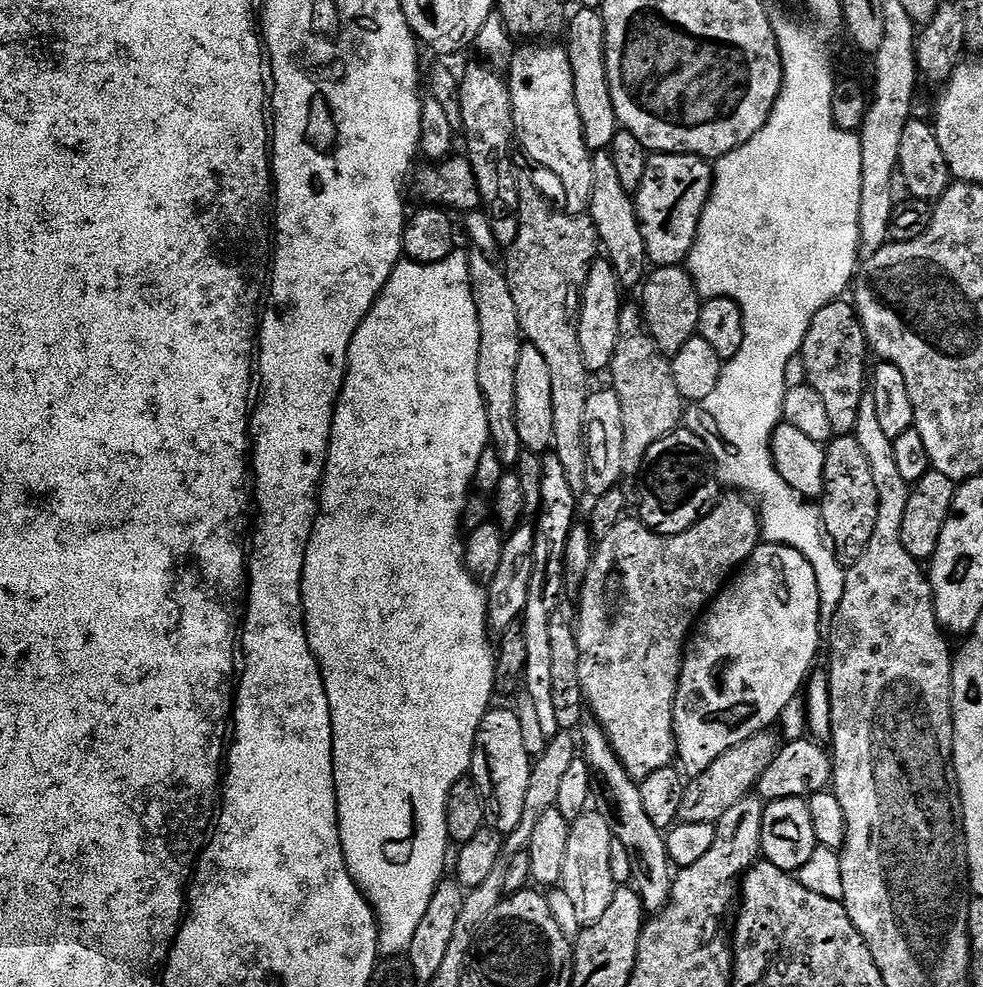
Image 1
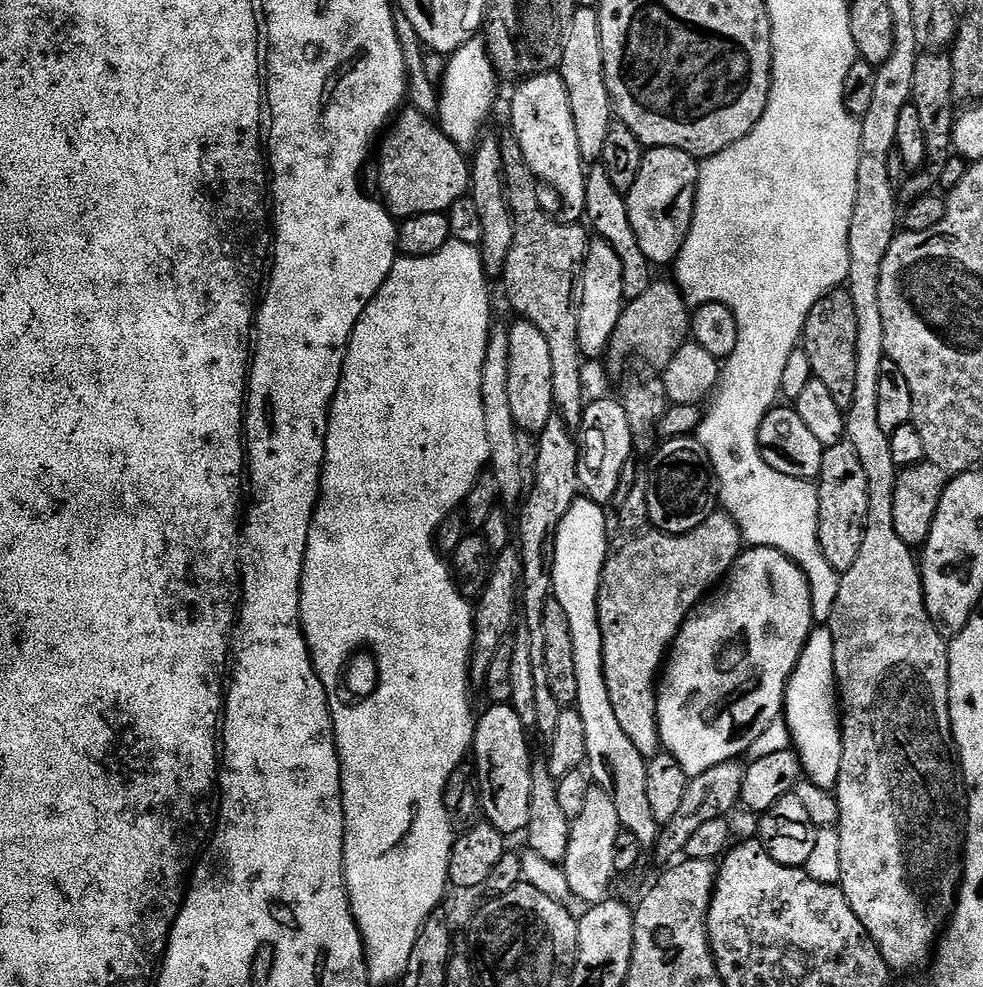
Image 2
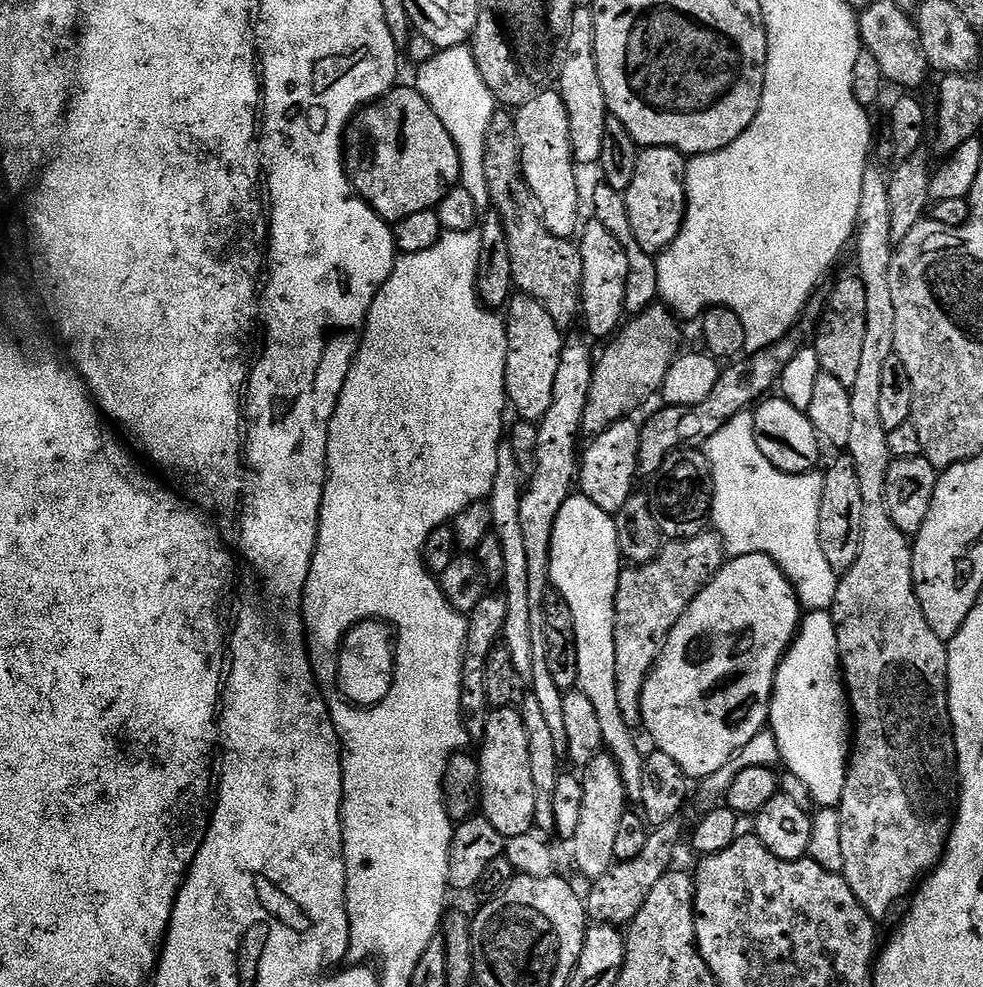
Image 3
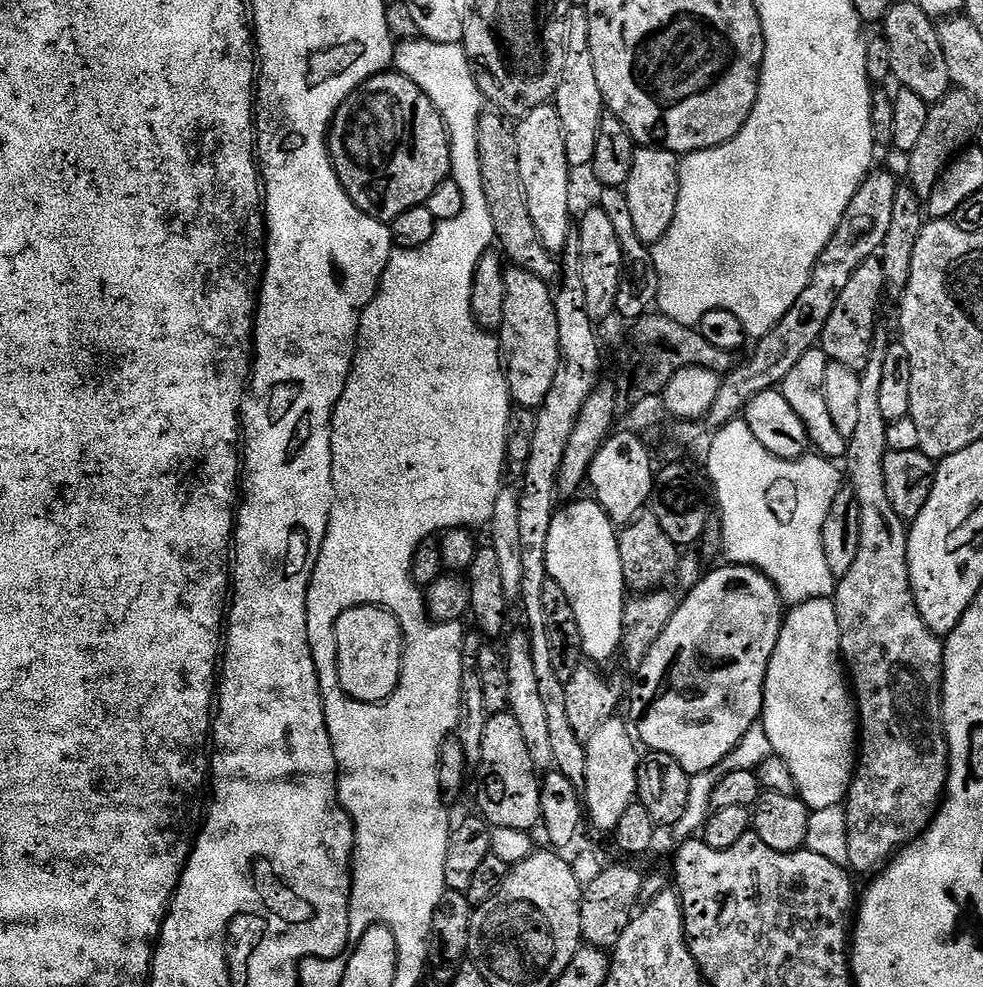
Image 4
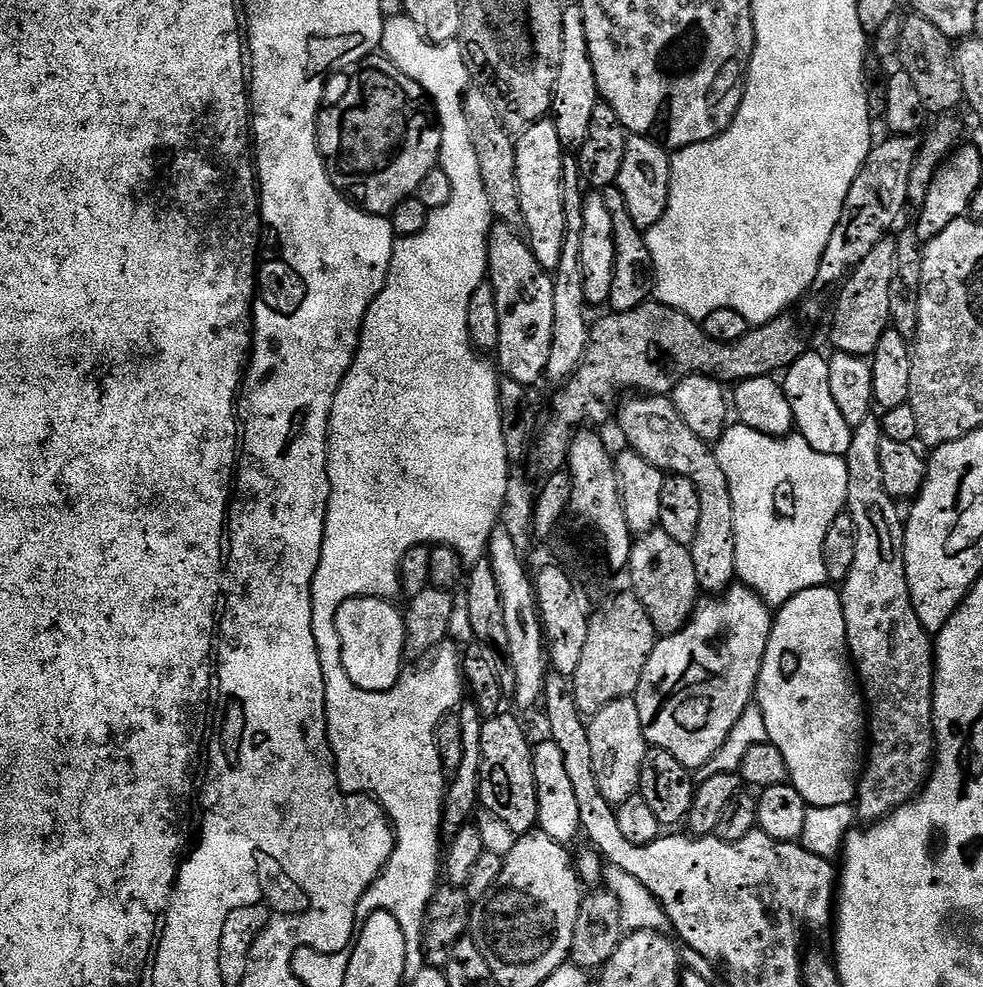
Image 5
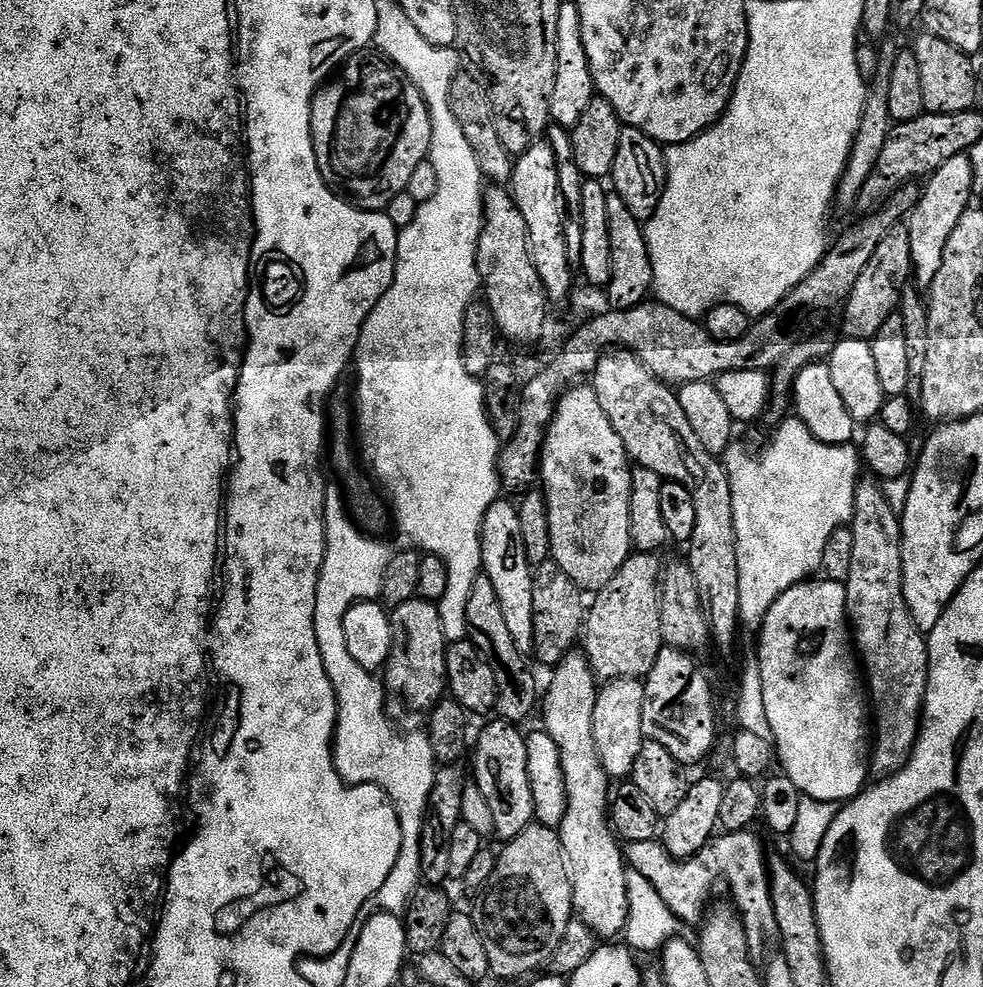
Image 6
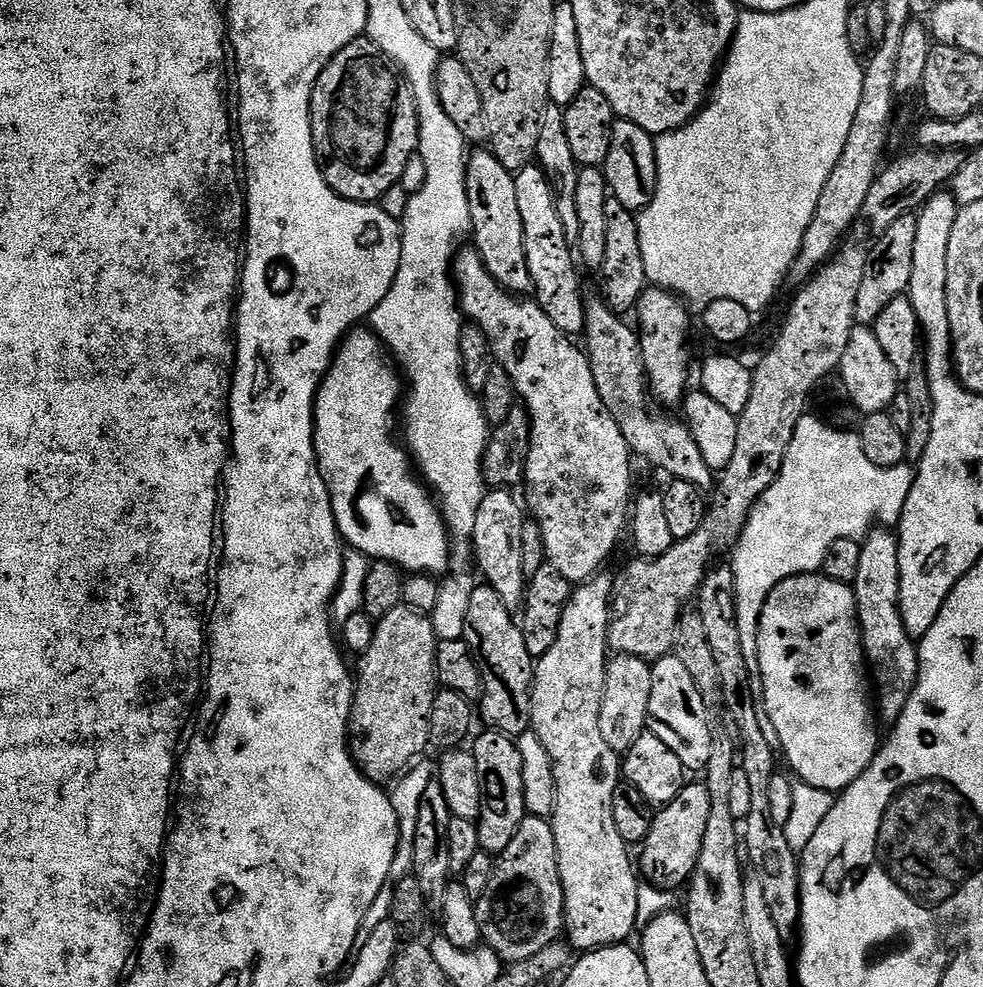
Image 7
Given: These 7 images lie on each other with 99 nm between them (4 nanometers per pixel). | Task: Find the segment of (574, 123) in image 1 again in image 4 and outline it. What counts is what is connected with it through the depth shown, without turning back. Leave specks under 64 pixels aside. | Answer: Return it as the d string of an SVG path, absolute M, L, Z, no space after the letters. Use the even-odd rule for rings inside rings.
M546 103L519 117L514 131L518 146L518 170L524 187L524 201L526 210L530 210L530 219L534 221L534 230L538 230L538 238L542 238L542 246L546 246L548 252L563 253L566 238L570 238L574 230L574 212L572 216L573 173L566 162L562 118L558 118L556 107Z

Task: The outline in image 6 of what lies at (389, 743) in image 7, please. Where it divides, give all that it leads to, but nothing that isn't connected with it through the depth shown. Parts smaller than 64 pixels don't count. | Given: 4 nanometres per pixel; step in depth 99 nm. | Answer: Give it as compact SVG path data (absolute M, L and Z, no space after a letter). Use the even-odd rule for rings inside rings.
M419 598L402 602L402 606L391 609L390 617L393 646L382 672L383 683L391 695L393 692L401 696L410 707L431 710L445 699L448 683L446 654L449 642L443 636L438 603Z

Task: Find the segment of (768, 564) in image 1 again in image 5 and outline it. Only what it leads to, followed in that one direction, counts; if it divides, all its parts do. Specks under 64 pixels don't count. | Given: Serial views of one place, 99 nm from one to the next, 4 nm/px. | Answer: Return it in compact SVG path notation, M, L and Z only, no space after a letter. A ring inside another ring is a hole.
M733 586L715 598L705 599L682 631L657 639L646 662L646 670L642 670L634 697L638 718L642 718L644 741L651 747L674 754L674 758L678 758L678 762L690 770L709 763L734 730L736 720L753 703L756 680L760 676L760 662L770 642L773 619L773 613L762 602L760 595L751 588Z

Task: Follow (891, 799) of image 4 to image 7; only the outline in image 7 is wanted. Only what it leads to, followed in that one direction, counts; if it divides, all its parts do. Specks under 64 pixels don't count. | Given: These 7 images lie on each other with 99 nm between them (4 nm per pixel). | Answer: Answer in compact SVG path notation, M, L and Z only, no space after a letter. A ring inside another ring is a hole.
M884 526L873 527L864 537L858 566L856 617L860 623L860 641L864 644L864 658L870 676L876 679L874 704L881 721L895 722L904 710L916 683L920 681L920 653L917 641L906 630L900 609L900 542L895 531Z

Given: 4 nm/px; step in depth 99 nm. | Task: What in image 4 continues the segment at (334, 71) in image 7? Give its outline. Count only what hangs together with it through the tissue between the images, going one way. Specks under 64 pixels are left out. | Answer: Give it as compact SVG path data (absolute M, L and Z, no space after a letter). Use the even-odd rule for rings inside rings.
M395 70L379 72L360 84L340 104L328 129L328 157L346 194L370 218L390 222L419 204L427 204L438 182L452 175L448 127L442 114L410 78Z

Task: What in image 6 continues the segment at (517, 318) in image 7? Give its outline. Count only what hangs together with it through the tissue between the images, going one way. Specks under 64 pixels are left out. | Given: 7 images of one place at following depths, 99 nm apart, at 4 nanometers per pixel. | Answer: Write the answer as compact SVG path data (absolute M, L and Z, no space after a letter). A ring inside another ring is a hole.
M573 386L569 388L560 397L560 401L556 403L556 416L552 419L552 424L548 428L548 433L544 439L544 449L540 455L540 480L542 481L542 491L546 498L548 517L550 518L550 546L552 547L550 559L558 566L562 566L562 570L566 570L566 574L570 574L570 578L574 578L574 582L580 587L580 591L585 594L595 594L602 591L606 586L606 582L610 582L610 578L614 578L614 574L618 574L618 570L622 570L622 566L629 556L633 555L632 531L630 530L632 470L633 465L628 459L626 446L622 446L622 438L618 438L614 426L610 426L610 418L606 418L602 406L598 402L598 394L590 386Z

